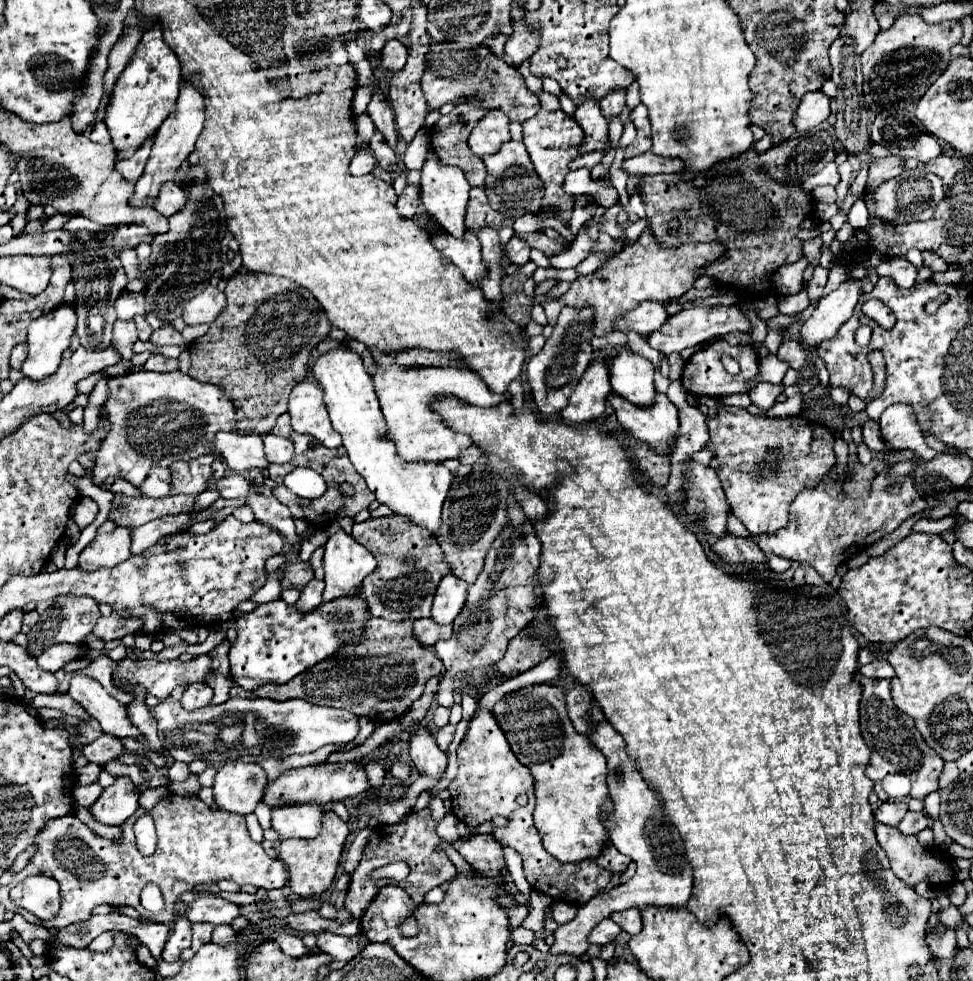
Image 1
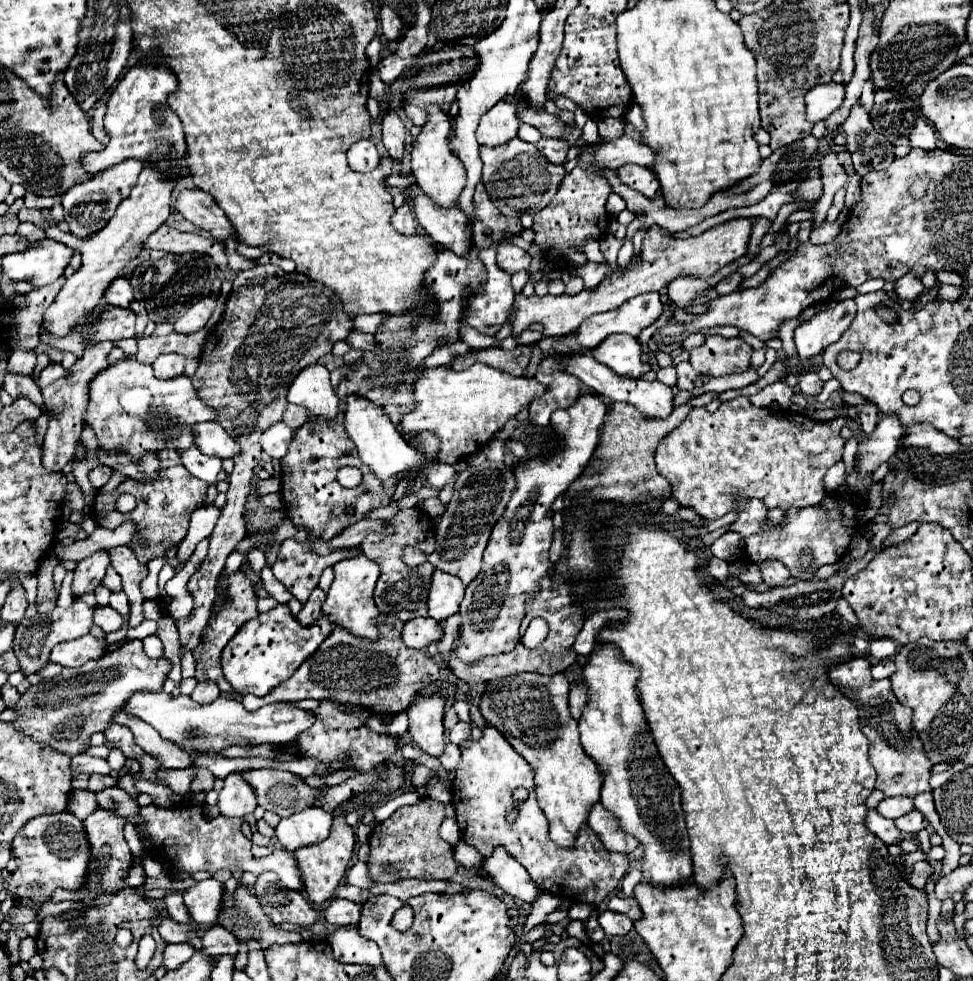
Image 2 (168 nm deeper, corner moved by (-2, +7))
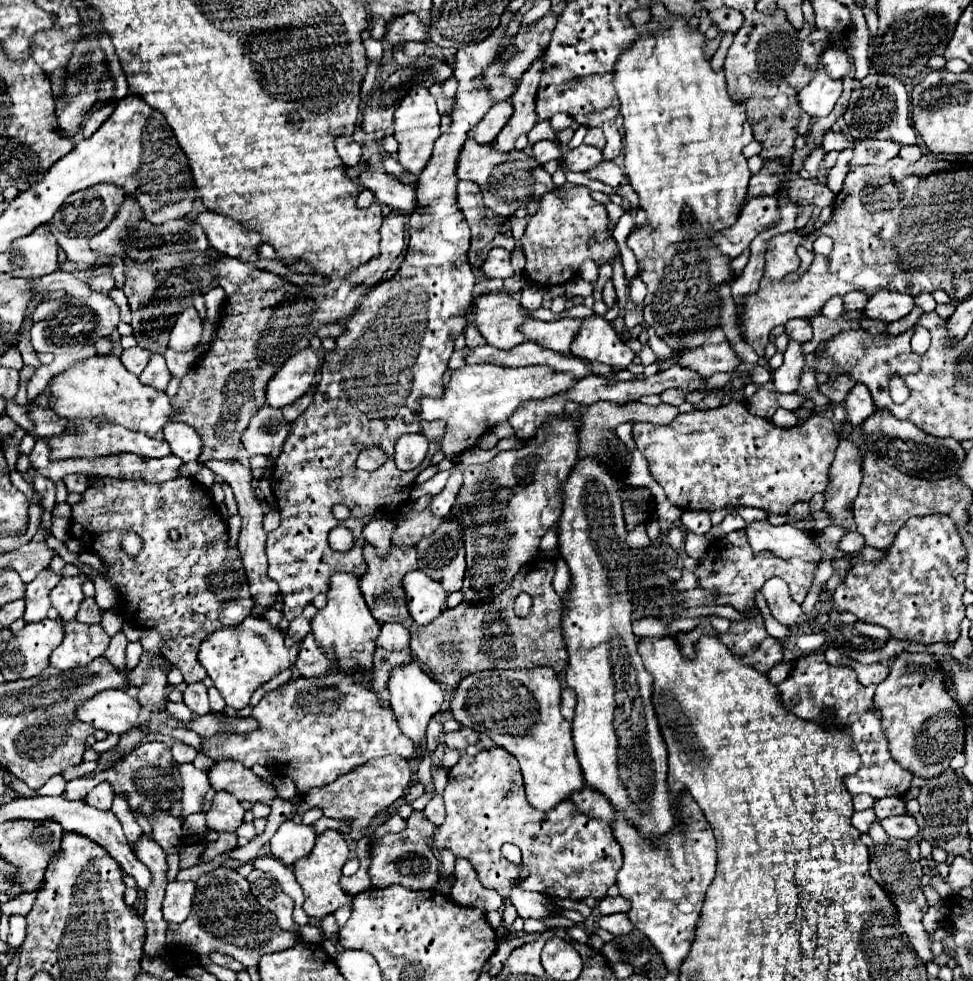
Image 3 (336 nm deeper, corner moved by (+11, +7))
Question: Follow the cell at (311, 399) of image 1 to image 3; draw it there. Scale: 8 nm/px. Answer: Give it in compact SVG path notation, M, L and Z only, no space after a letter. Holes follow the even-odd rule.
M312 349L292 355L268 381L266 403L272 407L286 407L300 399L312 385L318 369L318 357Z

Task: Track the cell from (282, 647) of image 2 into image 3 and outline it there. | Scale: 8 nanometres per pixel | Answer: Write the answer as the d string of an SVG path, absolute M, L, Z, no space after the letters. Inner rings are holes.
M248 617L240 625L232 629L220 629L212 633L202 645L198 653L200 665L206 669L208 677L214 681L214 687L220 691L224 701L234 709L244 709L250 703L252 693L278 675L284 669L290 669L298 657L300 645L286 647L284 633L272 627L266 619Z

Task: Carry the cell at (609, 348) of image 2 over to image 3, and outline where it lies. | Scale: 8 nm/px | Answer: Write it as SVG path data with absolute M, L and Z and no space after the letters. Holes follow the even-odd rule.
M598 315L584 319L576 339L570 345L570 351L576 357L606 363L612 367L628 367L636 355L626 343L622 343L614 327Z

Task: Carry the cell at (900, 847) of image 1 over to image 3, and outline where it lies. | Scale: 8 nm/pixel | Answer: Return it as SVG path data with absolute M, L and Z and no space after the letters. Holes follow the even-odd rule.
M866 809L866 811L856 811L854 815L852 815L852 825L860 831L860 833L868 833L868 829L870 829L870 825L876 821L876 815L874 815L874 811L872 809Z

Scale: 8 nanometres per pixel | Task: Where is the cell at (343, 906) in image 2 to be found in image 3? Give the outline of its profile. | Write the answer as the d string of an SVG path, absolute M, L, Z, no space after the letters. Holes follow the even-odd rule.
M328 915L326 919L322 919L320 925L322 925L322 933L324 933L326 939L334 939L334 937L338 937L338 925L336 925L336 921L334 921L332 915Z

